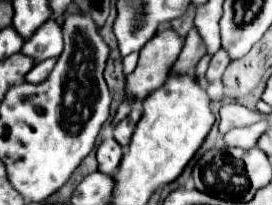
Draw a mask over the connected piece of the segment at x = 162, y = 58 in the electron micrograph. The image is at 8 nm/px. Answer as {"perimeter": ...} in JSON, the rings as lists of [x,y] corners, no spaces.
{"perimeter":[[[167,29],[163,33],[157,33],[141,49],[137,69],[131,75],[127,75],[127,99],[143,101],[149,93],[159,89],[165,83],[181,49],[183,39],[175,31]]]}

